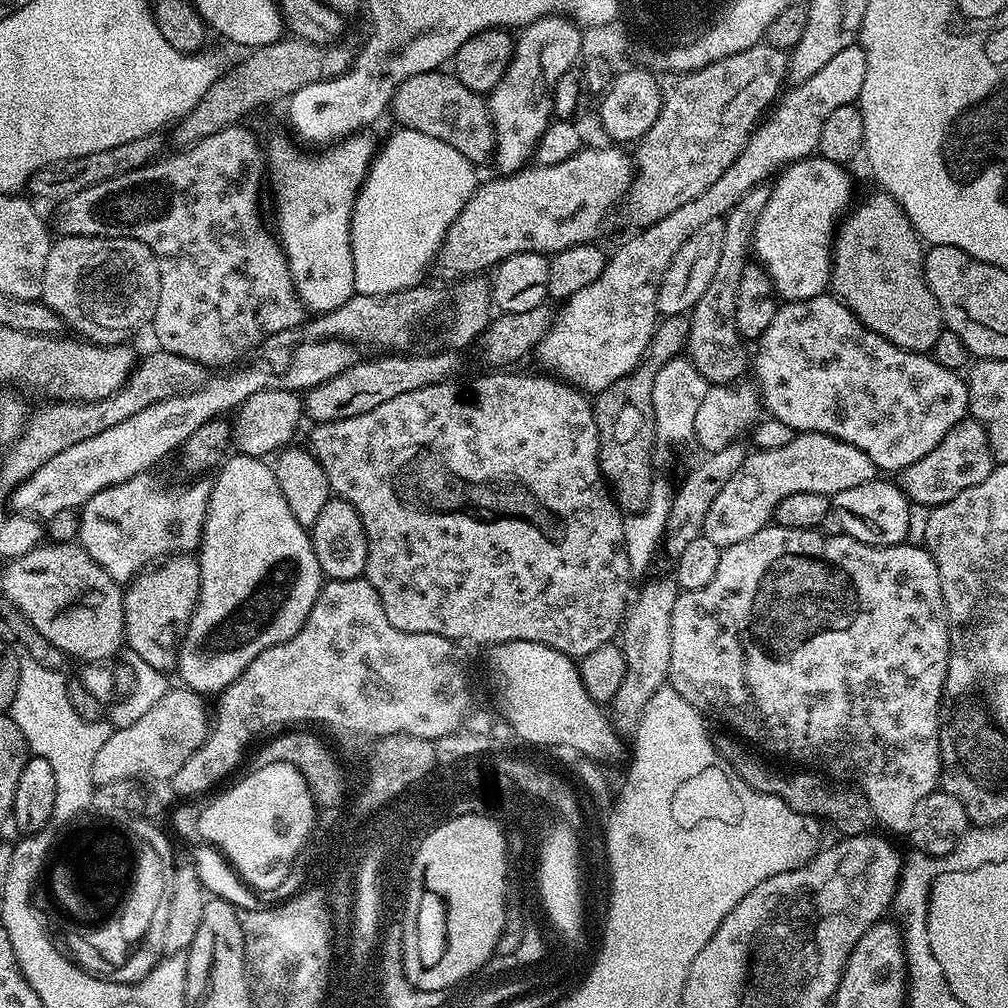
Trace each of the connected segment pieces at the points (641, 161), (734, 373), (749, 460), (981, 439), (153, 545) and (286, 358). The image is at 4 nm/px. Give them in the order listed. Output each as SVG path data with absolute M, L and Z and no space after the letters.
M761 42L750 50L730 54L710 66L681 75L677 79L680 81L673 86L672 93L669 91L664 97L658 122L654 122L654 126L650 126L647 134L635 145L634 175L622 204L622 208L628 211L630 223L637 224L635 227L640 230L649 228L654 222L666 218L666 214L674 214L674 210L690 202L690 198L698 198L702 190L714 186L714 182L726 174L734 158L738 158L746 146L752 129L781 95L780 83L785 83L789 59L785 49Z
M767 183L759 184L742 194L742 199L724 217L726 235L722 238L722 254L710 286L702 293L702 298L693 306L688 326L687 359L708 380L709 385L735 384L744 371L750 368L750 348L738 330L734 318L734 306L738 306L738 282L742 282L742 270L750 262L752 239L756 237L756 223L766 210L766 202L772 193Z
M802 432L795 436L786 446L778 450L753 451L742 462L742 466L722 490L718 490L718 498L710 502L710 514L706 514L703 535L714 542L721 550L734 546L738 542L746 542L750 534L758 534L758 530L769 527L776 515L778 502L790 494L822 494L831 497L836 492L850 490L853 486L862 486L862 482L877 479L878 469L870 458L858 446L850 446L833 436L818 434L817 432Z
M971 418L959 420L923 458L918 458L910 466L906 466L898 473L898 483L904 495L912 504L924 504L929 509L937 508L940 504L950 502L954 494L962 494L962 490L970 490L970 486L978 486L982 478L992 473L994 461L992 451L988 445L988 435L984 425Z
M149 470L106 490L98 490L78 512L80 547L121 586L169 556L192 554L200 547L212 480L196 478L193 484L167 484L156 474Z
M477 274L440 287L444 288L431 288L428 282L421 282L415 288L407 288L401 292L386 294L385 296L354 295L346 302L342 302L342 306L338 306L338 310L313 315L311 318L305 319L299 328L282 330L278 334L266 338L266 342L261 344L258 349L259 355L264 355L265 361L263 360L263 363L273 373L279 374L290 366L290 358L294 354L294 350L305 340L346 340L349 344L355 344L361 349L380 348L376 350L387 350L392 354L404 354L411 349L408 347L416 340L416 331L420 328L420 320L426 319L427 316L432 316L432 324L440 331L440 340L444 343L441 345L445 349L464 350L467 344L475 345L484 335L485 328L494 319L492 286L489 277L484 274Z

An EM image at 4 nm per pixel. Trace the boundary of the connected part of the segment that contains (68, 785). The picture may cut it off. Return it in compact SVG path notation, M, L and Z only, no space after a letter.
M27 654L20 656L18 666L18 694L14 694L14 702L10 709L13 722L22 730L28 743L31 755L46 758L54 769L53 821L58 825L75 818L79 812L93 807L92 793L94 785L94 754L106 743L106 738L114 728L111 723L96 720L83 720L78 709L72 705L68 697L68 684L64 681L63 671L46 670L46 666L38 666L34 658Z

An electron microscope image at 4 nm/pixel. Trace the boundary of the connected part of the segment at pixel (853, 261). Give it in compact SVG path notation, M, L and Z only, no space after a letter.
M875 191L861 204L859 201L837 227L832 249L831 291L867 328L874 330L874 334L894 342L899 348L931 353L934 342L938 342L940 329L944 327L944 318L924 277L925 245L896 199L889 192Z

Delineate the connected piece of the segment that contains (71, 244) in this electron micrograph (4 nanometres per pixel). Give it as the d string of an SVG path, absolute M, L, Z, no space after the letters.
M60 236L51 245L49 257L46 258L45 274L42 276L41 297L42 302L54 314L58 314L64 319L65 325L69 329L73 328L73 333L79 334L85 341L94 344L118 344L125 339L127 332L132 332L135 328L140 328L149 323L158 306L158 290L160 289L160 262L156 256L142 242L130 239L129 236Z

